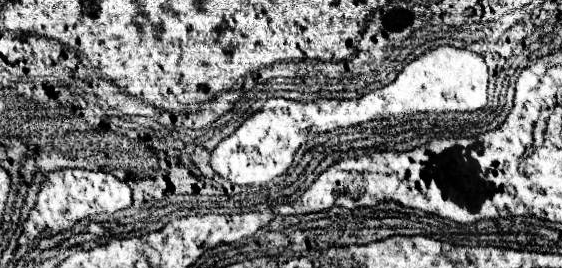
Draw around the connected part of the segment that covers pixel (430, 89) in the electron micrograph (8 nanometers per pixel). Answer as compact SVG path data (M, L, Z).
M453 46L427 50L423 56L409 62L395 82L365 94L357 100L319 100L293 102L271 98L263 110L245 120L229 138L225 138L211 156L213 170L233 184L265 184L281 174L293 162L301 144L317 134L337 128L353 128L369 120L381 120L399 114L441 114L441 112L475 112L487 104L487 66L483 56Z

